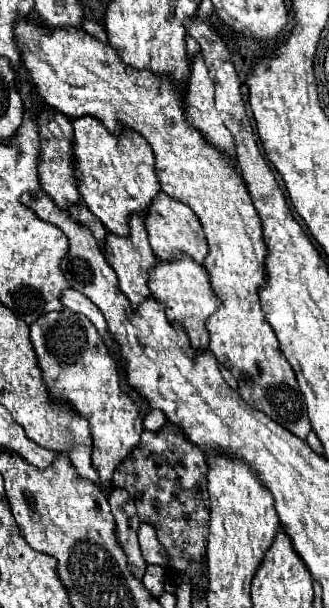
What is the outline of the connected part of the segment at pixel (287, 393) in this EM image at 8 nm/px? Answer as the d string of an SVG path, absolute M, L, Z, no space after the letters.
M28 20L16 26L16 36L20 38L22 64L36 92L50 106L72 118L94 116L112 134L134 130L148 140L156 156L162 192L194 210L210 246L204 268L208 270L214 292L222 300L216 314L208 320L210 352L222 366L230 368L238 380L238 392L248 406L262 410L292 434L306 440L310 422L296 374L280 352L274 330L266 322L260 306L258 292L268 280L268 246L244 182L234 174L228 160L220 156L216 148L204 144L198 130L186 124L184 100L172 94L172 82L168 82L168 78L152 78L148 70L124 70L124 64L116 58L116 50L84 30L56 28L48 34L48 30Z

